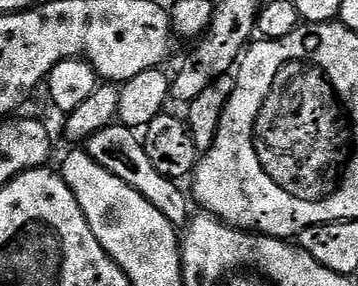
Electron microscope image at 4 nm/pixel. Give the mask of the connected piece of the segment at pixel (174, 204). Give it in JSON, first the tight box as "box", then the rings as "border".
{"box":[84,123,191,227],"border":[[[121,123],[112,124],[104,131],[92,135],[90,140],[85,142],[84,148],[92,159],[96,159],[96,163],[100,163],[100,167],[104,167],[104,171],[112,171],[116,179],[124,179],[128,187],[140,191],[140,195],[144,195],[144,199],[148,199],[148,203],[152,203],[152,207],[156,207],[156,211],[160,211],[164,219],[168,219],[176,227],[187,224],[191,216],[191,202],[188,200],[187,190],[185,193],[179,182],[170,181],[164,175],[160,175],[156,167],[152,167],[151,161],[148,160],[148,151],[142,146],[142,137],[135,130],[127,129]]]}

